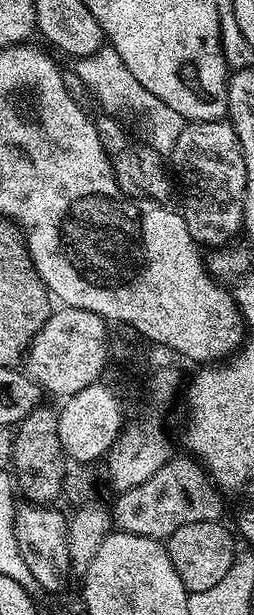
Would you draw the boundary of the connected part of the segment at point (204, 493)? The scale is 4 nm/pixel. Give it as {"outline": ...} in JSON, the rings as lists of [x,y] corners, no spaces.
{"outline":[[[173,455],[146,482],[134,486],[130,490],[119,493],[115,497],[116,505],[111,505],[113,525],[119,531],[138,534],[146,538],[167,541],[180,526],[192,522],[219,521],[226,507],[226,501],[212,483],[204,465],[191,455]]]}

